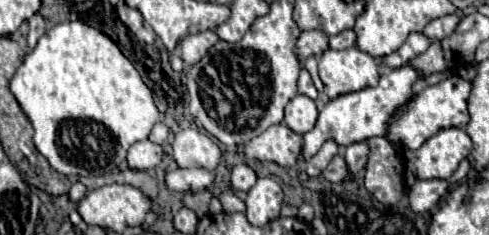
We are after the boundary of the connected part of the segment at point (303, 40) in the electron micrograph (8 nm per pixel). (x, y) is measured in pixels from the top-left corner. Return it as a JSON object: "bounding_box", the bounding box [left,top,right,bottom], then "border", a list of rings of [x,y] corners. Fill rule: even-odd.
{"bounding_box":[297,31,327,61],"border":[[[303,31],[297,39],[297,57],[299,61],[305,61],[311,55],[321,57],[327,47],[327,35],[323,31]]]}

